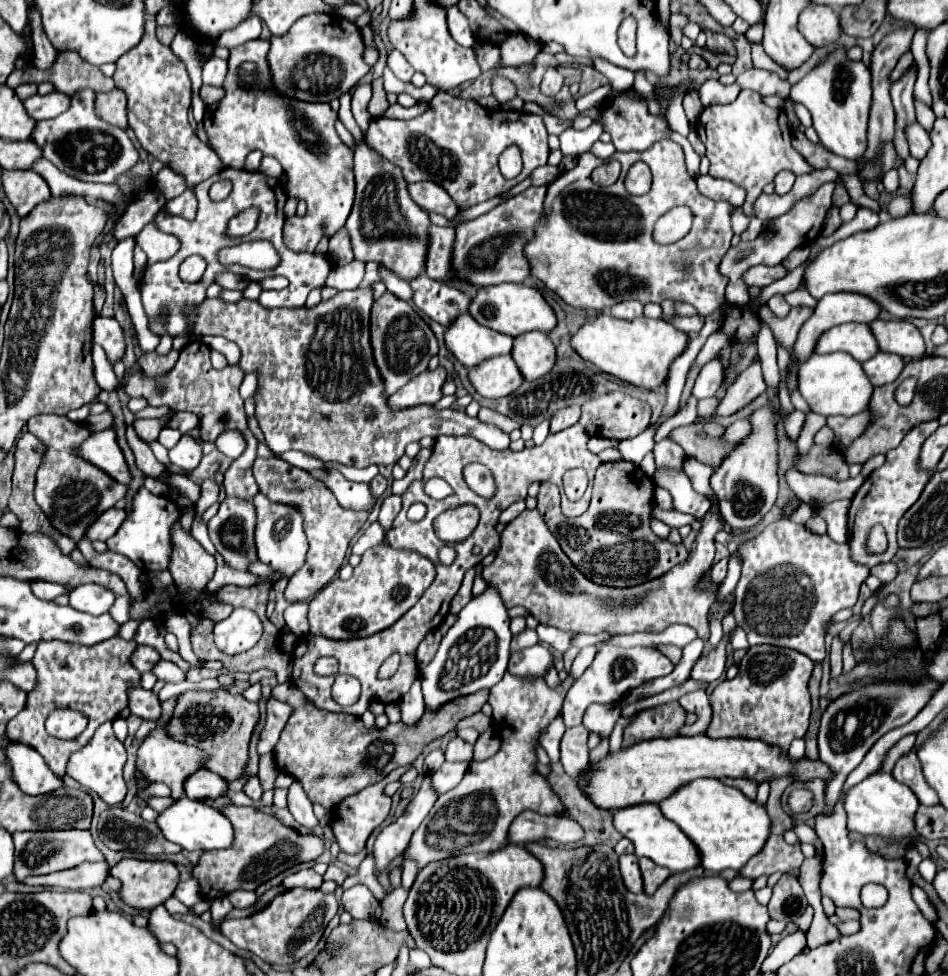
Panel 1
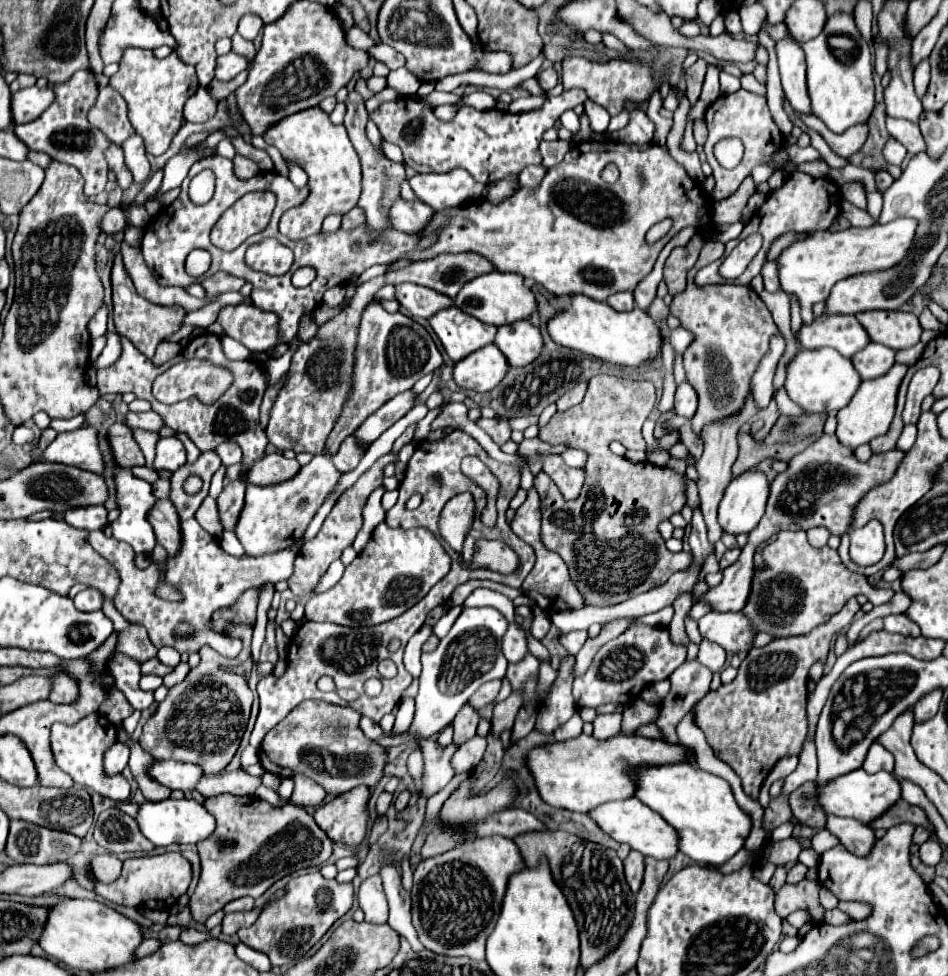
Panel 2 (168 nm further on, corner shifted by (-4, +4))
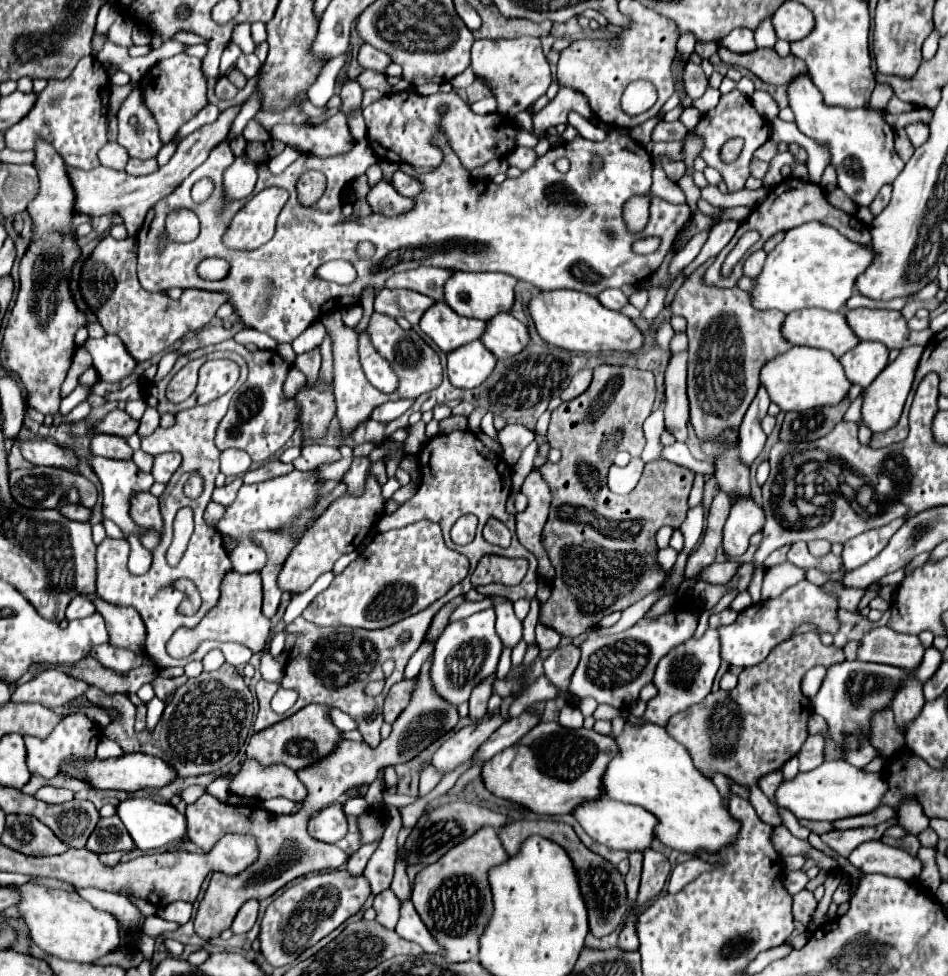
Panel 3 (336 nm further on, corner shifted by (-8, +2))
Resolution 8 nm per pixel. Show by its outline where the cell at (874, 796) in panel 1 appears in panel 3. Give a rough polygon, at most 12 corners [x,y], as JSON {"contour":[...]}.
{"contour":[[846,760],[776,790],[796,818],[836,822],[874,812],[888,786]]}

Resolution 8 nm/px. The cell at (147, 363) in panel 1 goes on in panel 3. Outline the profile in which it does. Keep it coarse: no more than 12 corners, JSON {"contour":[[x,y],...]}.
{"contour":[[102,238],[80,288],[108,334],[150,360],[204,328],[226,292],[140,286],[136,240]]}

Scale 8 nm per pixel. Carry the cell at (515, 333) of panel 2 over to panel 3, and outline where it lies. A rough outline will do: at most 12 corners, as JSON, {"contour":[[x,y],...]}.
{"contour":[[512,314],[488,322],[482,344],[498,360],[530,344],[528,326]]}

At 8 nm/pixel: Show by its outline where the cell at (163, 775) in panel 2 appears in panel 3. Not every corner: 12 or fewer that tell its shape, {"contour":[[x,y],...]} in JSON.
{"contour":[[150,754],[62,766],[96,790],[148,790],[178,774]]}

